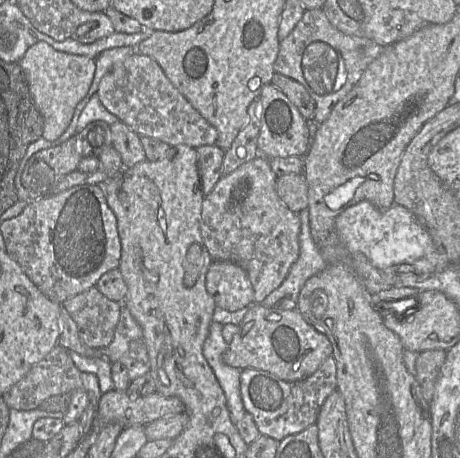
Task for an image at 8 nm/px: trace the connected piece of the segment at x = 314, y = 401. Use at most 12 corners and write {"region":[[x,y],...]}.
{"region":[[326,358],[296,382],[253,368],[240,395],[260,434],[281,441],[315,424],[337,389]]}

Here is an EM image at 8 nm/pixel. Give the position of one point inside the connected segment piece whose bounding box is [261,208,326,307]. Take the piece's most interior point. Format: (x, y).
(310, 262)

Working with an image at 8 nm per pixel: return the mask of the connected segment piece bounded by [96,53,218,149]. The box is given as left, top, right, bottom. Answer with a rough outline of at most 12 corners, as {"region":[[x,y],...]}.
{"region":[[135,53],[101,79],[103,106],[139,136],[215,145],[218,132],[158,62]]}

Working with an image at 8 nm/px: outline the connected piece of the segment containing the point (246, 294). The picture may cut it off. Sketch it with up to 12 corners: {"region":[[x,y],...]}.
{"region":[[212,261],[205,284],[216,306],[235,312],[254,304],[248,274]]}

